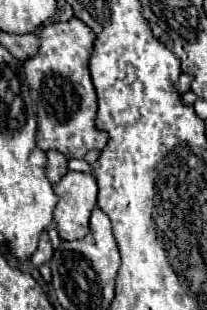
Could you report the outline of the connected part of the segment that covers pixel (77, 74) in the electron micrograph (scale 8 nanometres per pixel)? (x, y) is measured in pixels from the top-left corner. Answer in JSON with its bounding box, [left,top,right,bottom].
[24,17,108,159]

